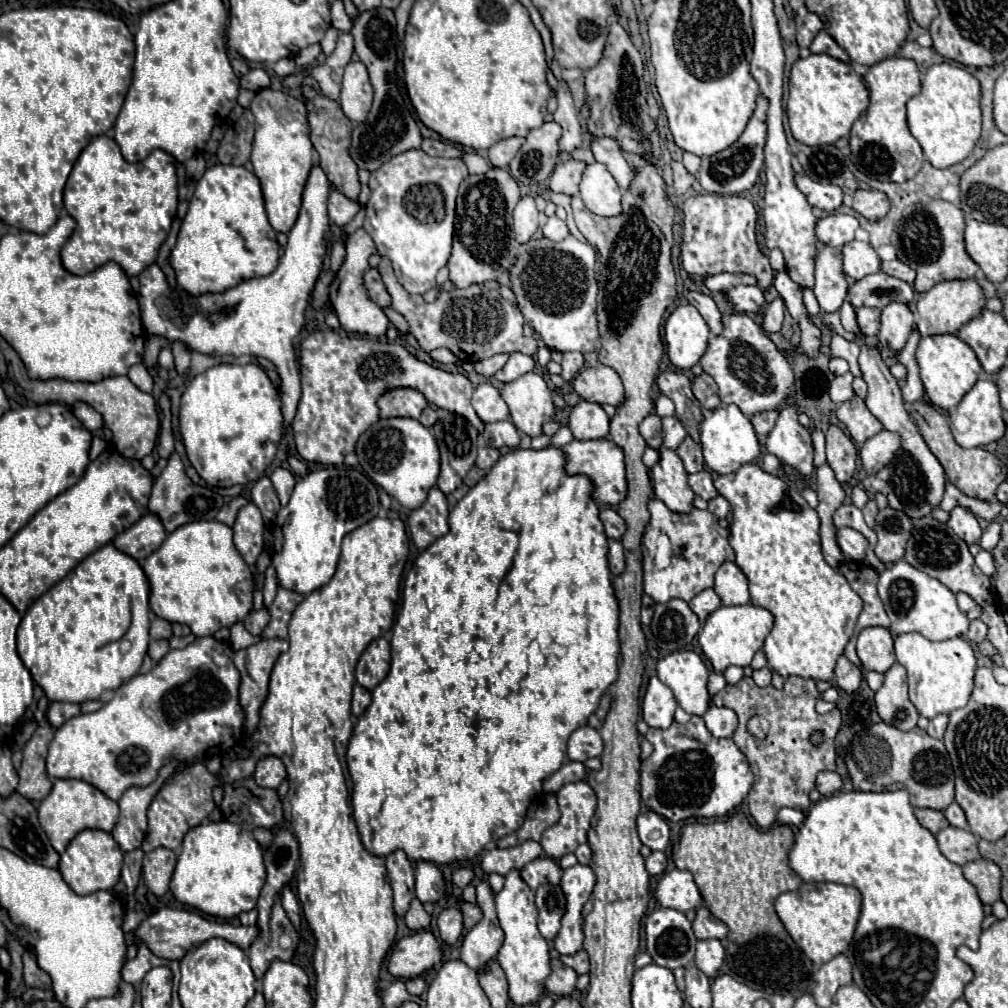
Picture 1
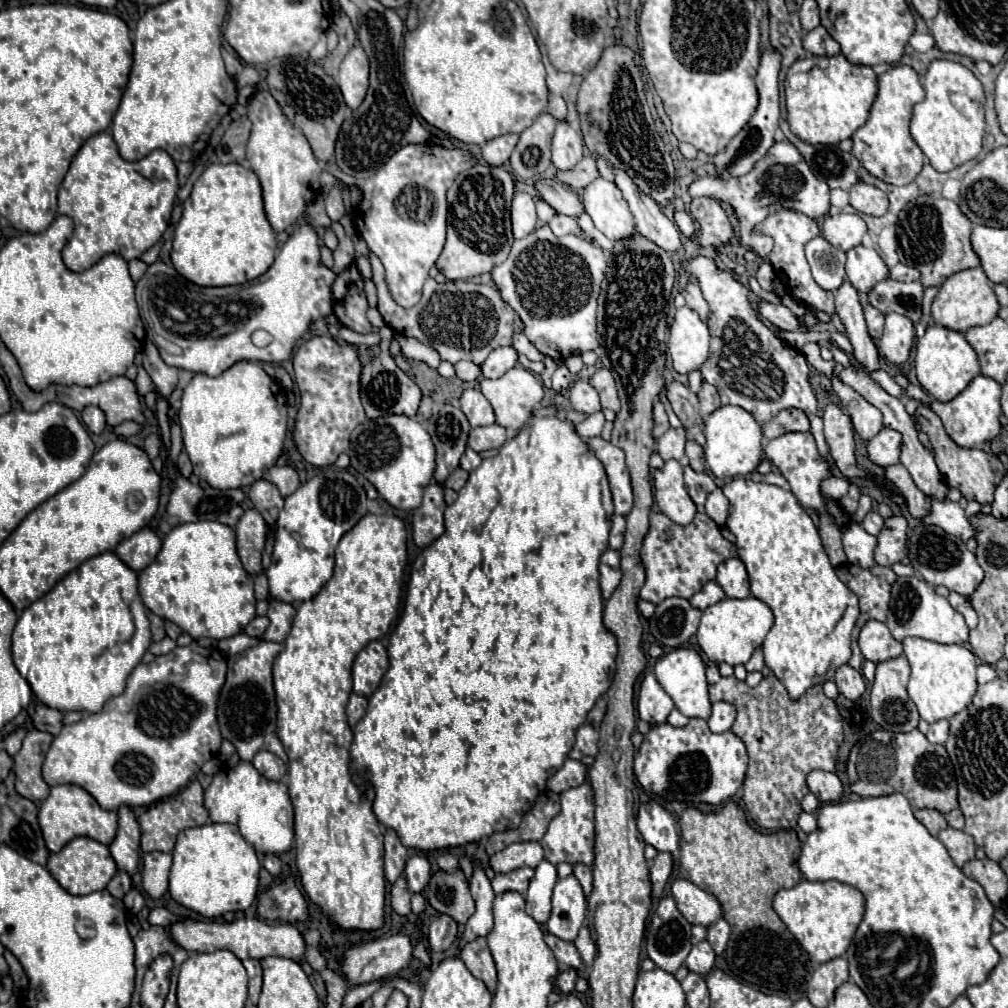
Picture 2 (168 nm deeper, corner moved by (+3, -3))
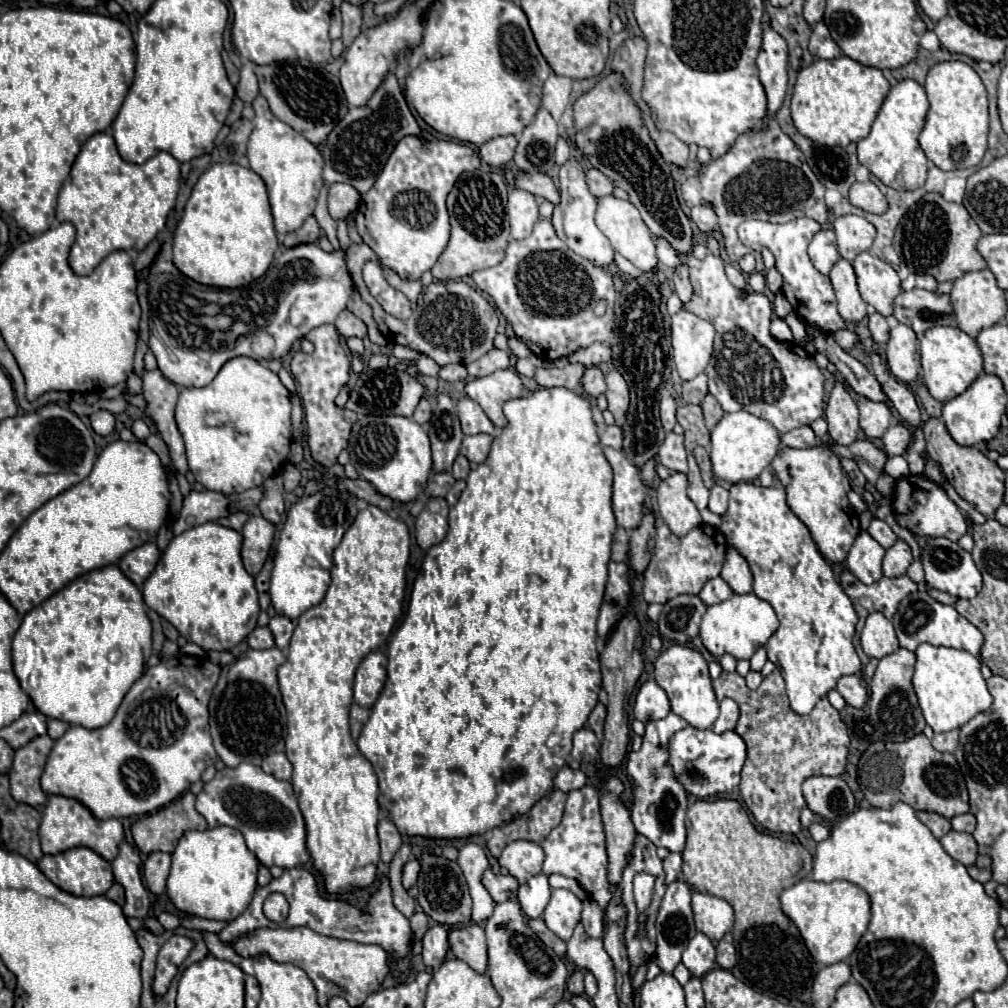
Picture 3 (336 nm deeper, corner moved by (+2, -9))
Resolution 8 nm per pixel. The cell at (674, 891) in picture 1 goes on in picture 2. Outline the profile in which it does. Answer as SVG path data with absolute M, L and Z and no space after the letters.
M675 880L671 894L675 896L677 908L691 924L711 926L723 916L719 900L689 880Z

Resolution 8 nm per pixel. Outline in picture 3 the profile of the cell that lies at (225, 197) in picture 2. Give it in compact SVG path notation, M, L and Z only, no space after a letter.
M212 164L196 182L174 232L174 266L198 284L242 288L266 274L278 248L262 178L238 164Z

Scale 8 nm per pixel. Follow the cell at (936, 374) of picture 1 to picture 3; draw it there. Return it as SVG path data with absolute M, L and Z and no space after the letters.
M936 326L926 330L920 342L920 362L922 362L922 378L928 392L940 402L948 402L960 396L984 372L978 344L960 328L952 326Z

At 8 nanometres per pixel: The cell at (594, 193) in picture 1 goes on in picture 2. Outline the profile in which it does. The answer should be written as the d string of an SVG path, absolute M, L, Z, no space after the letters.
M597 178L583 190L581 198L585 212L593 218L597 230L601 230L609 240L629 238L635 232L633 214L613 182Z

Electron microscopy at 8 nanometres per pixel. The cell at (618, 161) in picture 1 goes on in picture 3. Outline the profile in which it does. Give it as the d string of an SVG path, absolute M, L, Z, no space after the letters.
M652 236L656 246L658 260L668 268L678 268L678 264L686 264L690 268L690 282L694 286L694 296L684 308L704 320L708 320L716 328L714 340L714 354L706 368L710 392L718 398L724 412L738 412L746 410L758 418L768 420L780 434L794 430L804 424L812 424L824 414L824 376L818 370L812 354L804 350L804 346L796 342L778 342L770 336L770 318L772 318L772 304L764 294L756 292L740 292L732 286L724 272L724 260L718 256L708 254L704 260L690 256L678 256L662 236Z

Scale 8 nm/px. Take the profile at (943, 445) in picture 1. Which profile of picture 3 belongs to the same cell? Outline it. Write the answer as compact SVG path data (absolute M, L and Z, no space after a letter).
M928 418L924 422L924 438L926 438L926 454L942 466L942 472L946 480L954 486L954 490L968 504L972 504L978 512L990 518L996 512L996 508L1002 504L1002 498L1004 498L1004 472L998 468L998 464L988 460L976 448L956 444L952 436L948 434L944 422L938 418Z

